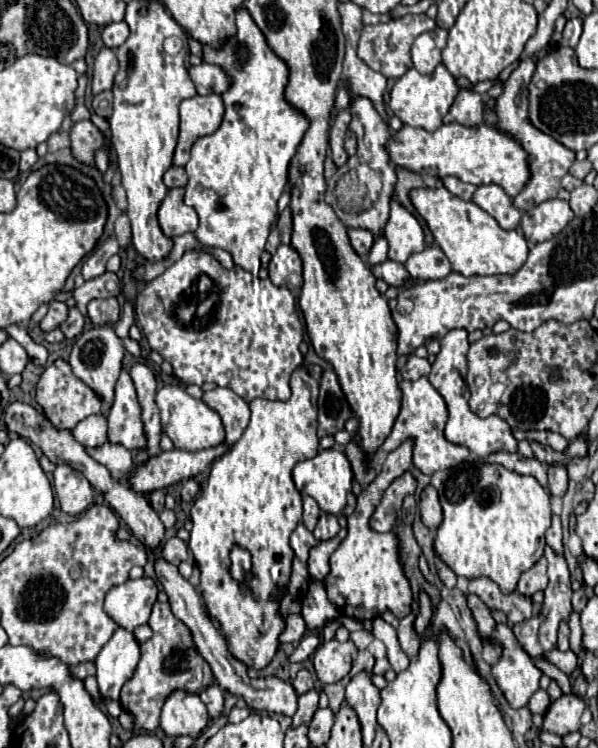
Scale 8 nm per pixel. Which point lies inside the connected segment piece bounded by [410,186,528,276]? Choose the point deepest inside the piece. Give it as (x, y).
(471, 239)

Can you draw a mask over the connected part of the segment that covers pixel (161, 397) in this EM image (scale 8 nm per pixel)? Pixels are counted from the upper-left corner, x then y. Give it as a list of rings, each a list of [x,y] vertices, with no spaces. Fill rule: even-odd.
[[[164,384],[156,394],[156,404],[162,416],[162,430],[170,436],[170,440],[174,442],[174,448],[186,450],[186,452],[198,452],[198,450],[212,448],[224,442],[226,434],[224,434],[220,416],[208,404],[204,404],[204,400],[192,398],[180,386]]]

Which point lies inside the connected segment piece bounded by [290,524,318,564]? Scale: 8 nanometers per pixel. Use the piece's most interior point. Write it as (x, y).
(301, 540)

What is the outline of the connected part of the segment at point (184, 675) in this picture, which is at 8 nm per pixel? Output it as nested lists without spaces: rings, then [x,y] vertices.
[[[156,602],[148,624],[152,628],[152,638],[140,644],[142,656],[134,676],[122,688],[120,704],[124,706],[124,710],[136,716],[136,724],[134,724],[136,730],[154,732],[160,724],[160,708],[172,690],[186,690],[198,694],[214,680],[208,662],[196,652],[188,626],[172,614],[170,604]]]

